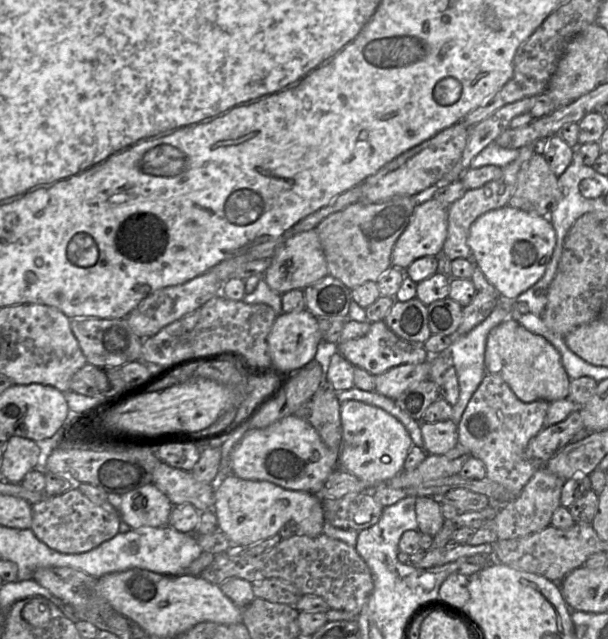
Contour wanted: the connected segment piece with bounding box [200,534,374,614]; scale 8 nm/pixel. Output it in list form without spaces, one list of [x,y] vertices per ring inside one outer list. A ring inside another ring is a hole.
[[[296,534],[281,539],[269,550],[253,556],[245,547],[231,545],[226,551],[215,554],[214,559],[200,575],[212,584],[221,585],[230,578],[254,582],[266,578],[279,578],[293,584],[303,595],[322,597],[331,609],[359,614],[374,588],[370,568],[354,547],[320,534],[309,537]]]

